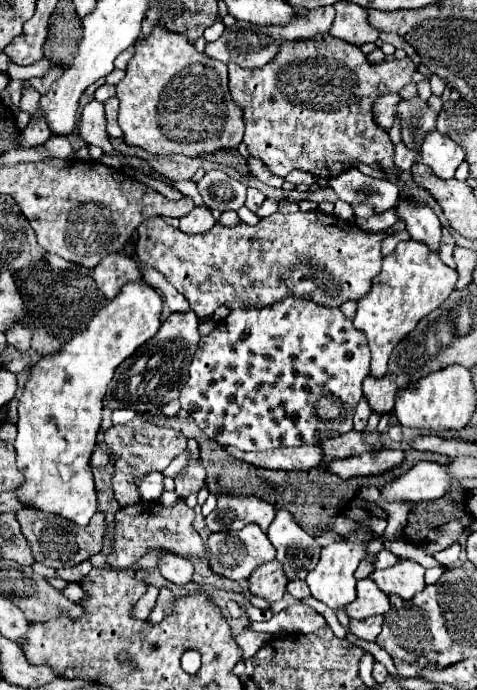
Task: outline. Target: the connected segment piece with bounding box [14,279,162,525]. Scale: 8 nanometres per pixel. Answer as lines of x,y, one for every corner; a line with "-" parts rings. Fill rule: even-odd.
142,279
130,281
114,299
108,301
108,305
104,305
94,315
86,331
82,331
78,337
72,337
72,341
68,341
56,355
44,357
36,365
32,365
32,375
24,387
24,395
18,399
18,437
14,441
16,463
20,473
24,475
18,497
26,507
58,513
70,521
76,521
78,525
88,525
98,507
94,477
88,461
94,451
96,435
102,421
102,399
106,395
106,387
116,367
140,345
156,335
160,327
160,313
162,297
156,293
156,289

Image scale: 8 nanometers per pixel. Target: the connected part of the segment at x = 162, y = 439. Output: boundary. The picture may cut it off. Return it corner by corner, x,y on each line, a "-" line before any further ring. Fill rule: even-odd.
136,417
126,425
114,425
104,433
104,443
114,457
114,475
112,475
112,489
120,507
130,507
140,503
140,491
136,479
144,479
152,471
162,471
170,465
170,461
186,449
188,439
176,433
170,427
160,427
144,417

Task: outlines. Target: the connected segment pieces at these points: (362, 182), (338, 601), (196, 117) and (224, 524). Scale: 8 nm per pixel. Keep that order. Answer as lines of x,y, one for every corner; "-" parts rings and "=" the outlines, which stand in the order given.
348,169
348,173
332,177
330,187
336,191
338,199
354,209
356,219
370,219
386,213
396,207
400,193
392,181
364,175
358,169
=
356,521
356,529
350,531
348,535
344,535
340,541
334,541
332,545
324,547
318,559
318,565
308,573
306,583
312,591
312,597
316,597
318,601
326,603
332,609
344,607
348,603
352,603
356,599
356,579
354,579
354,571
358,567
358,563
366,557
368,551
368,543
374,539
374,531
370,525
366,525
364,521
=
156,25
148,37
140,39
134,49
136,53
126,67
126,77
116,85
116,97
120,99
118,125
128,145
138,145
154,155
182,153
186,157
198,157
200,153
212,153
216,149
236,149
242,143
242,109
230,99
224,63
198,53
184,35
160,25
=
220,495
216,509
206,517
206,527
210,531
236,531
242,529
248,523
260,525
264,531
272,523
272,517
276,515
276,509
272,503
266,503
254,495

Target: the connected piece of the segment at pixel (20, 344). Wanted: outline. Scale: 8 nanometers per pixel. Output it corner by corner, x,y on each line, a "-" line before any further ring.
16,323
14,327
10,327
6,331
6,341
8,345
16,347
18,351
28,351
30,349
30,339
32,339
32,331
30,327
24,327
20,323

